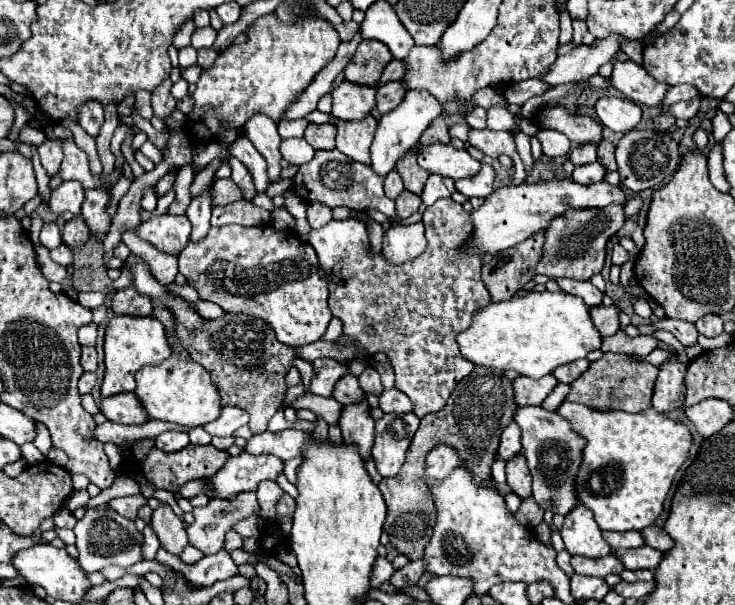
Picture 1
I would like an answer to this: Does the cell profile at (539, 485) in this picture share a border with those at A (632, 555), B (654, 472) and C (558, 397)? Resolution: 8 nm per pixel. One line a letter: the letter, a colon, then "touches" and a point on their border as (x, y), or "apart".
A: apart
B: touches (582, 450)
C: touches (546, 409)

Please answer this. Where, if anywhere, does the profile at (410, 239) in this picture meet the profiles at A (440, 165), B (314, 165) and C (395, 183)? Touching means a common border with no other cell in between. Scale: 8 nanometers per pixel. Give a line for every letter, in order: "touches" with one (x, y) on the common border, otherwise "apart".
A: apart
B: touches (409, 224)
C: apart

